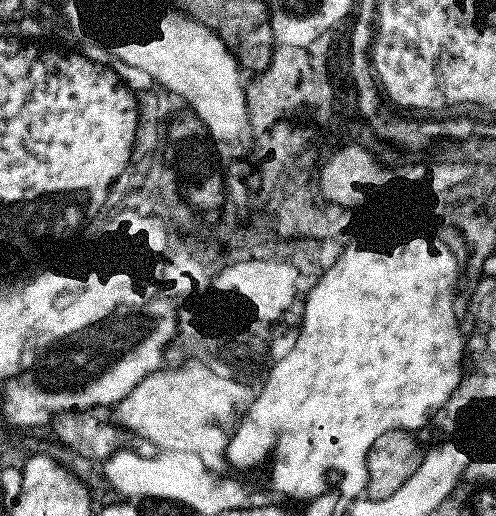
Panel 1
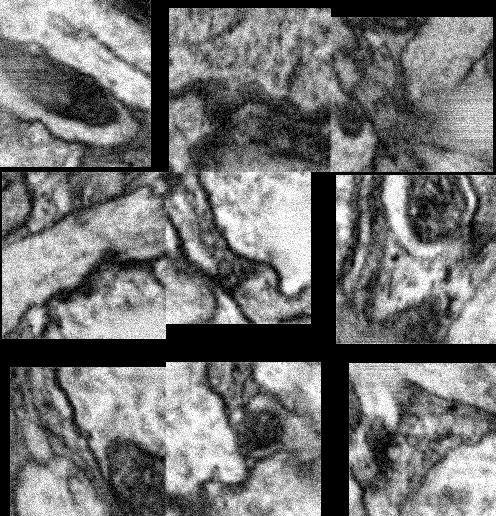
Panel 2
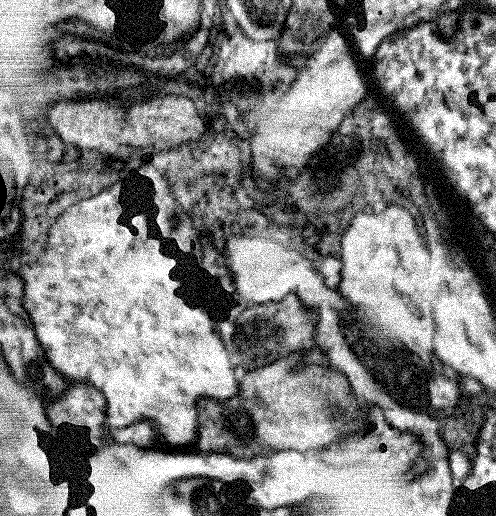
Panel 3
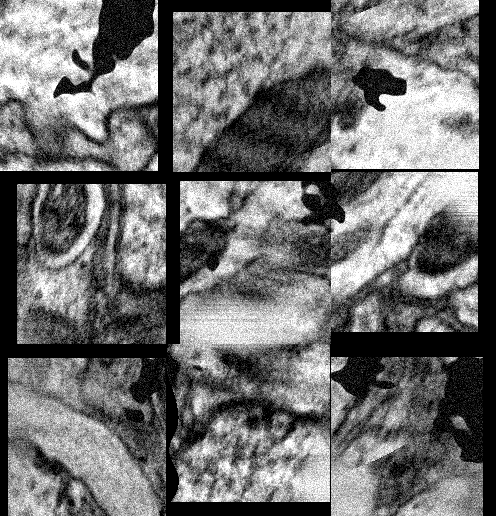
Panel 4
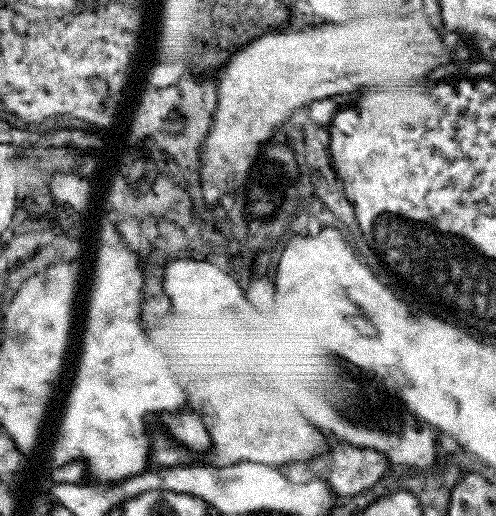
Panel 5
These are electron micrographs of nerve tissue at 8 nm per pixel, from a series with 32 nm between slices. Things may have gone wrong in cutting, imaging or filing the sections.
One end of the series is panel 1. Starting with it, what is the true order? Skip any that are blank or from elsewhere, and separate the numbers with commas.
1, 5, 3, 4, 2

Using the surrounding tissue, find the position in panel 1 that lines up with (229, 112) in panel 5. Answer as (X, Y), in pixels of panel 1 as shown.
(232, 95)

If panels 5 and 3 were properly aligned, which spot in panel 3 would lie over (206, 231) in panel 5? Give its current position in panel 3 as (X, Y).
(262, 204)

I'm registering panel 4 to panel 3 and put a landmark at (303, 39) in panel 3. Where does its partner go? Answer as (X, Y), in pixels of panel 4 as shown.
(136, 431)

